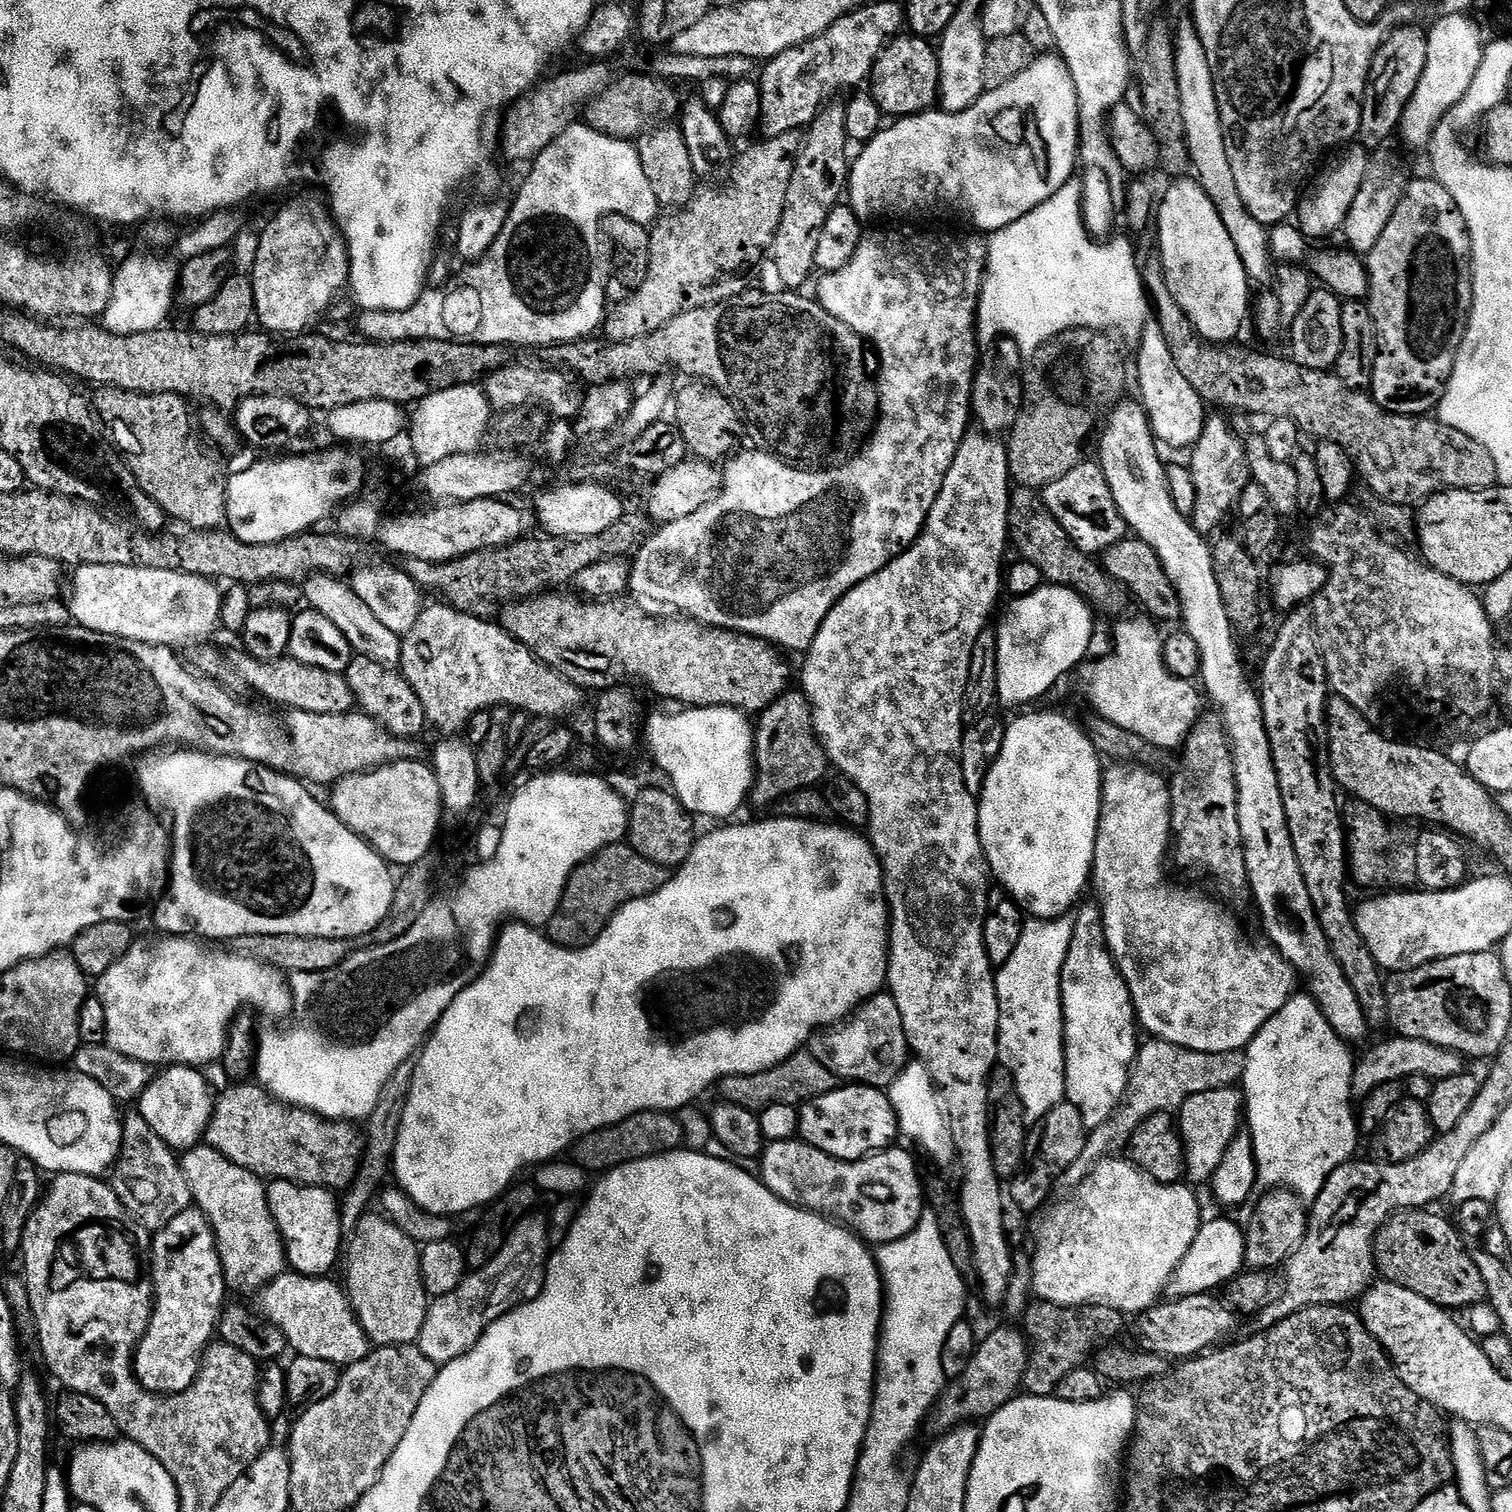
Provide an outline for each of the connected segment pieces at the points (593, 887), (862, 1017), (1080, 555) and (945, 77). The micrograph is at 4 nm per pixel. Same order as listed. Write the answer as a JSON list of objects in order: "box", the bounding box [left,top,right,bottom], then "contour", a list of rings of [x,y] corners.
[{"box":[550,842,670,946],"contour":[[[617,842],[597,852],[590,860],[585,860],[578,869],[578,874],[573,875],[565,886],[564,897],[560,902],[560,908],[553,916],[550,923],[550,935],[558,944],[569,946],[583,946],[595,937],[597,932],[604,929],[605,924],[616,915],[623,904],[629,904],[631,900],[637,900],[643,896],[649,896],[657,892],[663,884],[669,880],[670,872],[663,864],[655,864],[650,858],[646,858],[643,851],[637,850],[627,842]]]},{"box":[809,992,908,1088],"contour":[[[886,992],[876,993],[865,1001],[842,1027],[844,1028],[840,1032],[830,1030],[827,1031],[830,1032],[828,1034],[817,1033],[809,1041],[809,1055],[822,1062],[839,1079],[879,1088],[890,1085],[896,1075],[895,1069],[905,1061],[904,1056],[908,1054],[902,1018],[892,996]]]},{"box":[1008,486,1128,612],"contour":[[[1020,486],[1011,493],[1008,531],[1011,543],[1013,546],[1015,544],[1019,552],[1017,555],[1037,566],[1045,581],[1054,586],[1074,589],[1097,611],[1118,612],[1123,608],[1128,599],[1123,585],[1113,580],[1097,561],[1093,561],[1093,557],[1072,543],[1066,530],[1062,530],[1054,514],[1050,514],[1044,505],[1044,497],[1039,491]]]},{"box":[938,4,988,112],"contour":[[[960,4],[952,20],[942,31],[938,55],[940,57],[940,90],[938,104],[946,112],[964,112],[985,93],[983,66],[986,65],[988,44],[986,36],[978,27],[975,10]]]}]

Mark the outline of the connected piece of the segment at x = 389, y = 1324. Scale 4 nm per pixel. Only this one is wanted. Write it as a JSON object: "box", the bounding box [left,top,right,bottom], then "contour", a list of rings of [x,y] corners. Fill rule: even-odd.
{"box":[346,1215,430,1345],"contour":[[[383,1215],[368,1216],[361,1222],[360,1229],[352,1240],[352,1253],[348,1256],[352,1269],[348,1272],[346,1292],[360,1318],[364,1333],[373,1345],[416,1344],[419,1341],[430,1303],[430,1295],[424,1286],[423,1270],[420,1269],[420,1255],[421,1249],[417,1242]]]}

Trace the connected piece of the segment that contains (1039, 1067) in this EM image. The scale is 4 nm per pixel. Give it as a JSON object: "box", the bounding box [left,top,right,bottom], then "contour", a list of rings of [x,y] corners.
{"box":[994,914,1075,1126],"contour":[[[1070,914],[1027,919],[1014,952],[994,978],[999,1002],[997,1061],[1015,1078],[1028,1126],[1039,1125],[1066,1098],[1061,974],[1074,930],[1075,917]]]}

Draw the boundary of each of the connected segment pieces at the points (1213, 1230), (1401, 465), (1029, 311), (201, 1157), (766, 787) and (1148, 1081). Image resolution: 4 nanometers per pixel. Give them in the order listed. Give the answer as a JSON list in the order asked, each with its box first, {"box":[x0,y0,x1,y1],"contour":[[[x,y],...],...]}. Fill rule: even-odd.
[{"box":[1164,1218,1245,1300],"contour":[[[1218,1218],[1212,1221],[1209,1226],[1208,1223],[1201,1225],[1198,1234],[1195,1236],[1194,1245],[1187,1251],[1186,1257],[1176,1268],[1174,1276],[1168,1280],[1164,1291],[1165,1297],[1173,1300],[1182,1297],[1201,1296],[1215,1291],[1216,1287],[1222,1284],[1223,1286],[1227,1285],[1243,1271],[1245,1267],[1244,1254],[1244,1232],[1241,1227],[1238,1228],[1236,1223],[1224,1218]]]},{"box":[1232,350,1497,506],"contour":[[[1254,350],[1254,352],[1248,356],[1248,360],[1244,360],[1244,364],[1236,364],[1236,384],[1240,384],[1240,388],[1232,388],[1232,392],[1236,392],[1236,396],[1240,396],[1240,404],[1252,404],[1252,408],[1264,408],[1264,418],[1292,417],[1300,430],[1309,428],[1314,435],[1320,436],[1316,438],[1319,438],[1321,441],[1330,444],[1339,444],[1340,447],[1348,453],[1355,471],[1358,473],[1359,479],[1361,476],[1361,478],[1368,483],[1369,490],[1372,491],[1374,495],[1381,496],[1389,505],[1416,506],[1427,500],[1428,497],[1433,496],[1435,492],[1443,492],[1446,488],[1490,488],[1497,483],[1494,462],[1490,458],[1486,446],[1482,446],[1478,441],[1472,440],[1462,430],[1456,430],[1444,424],[1444,421],[1439,418],[1424,420],[1428,418],[1425,418],[1423,415],[1401,416],[1395,412],[1387,412],[1386,409],[1380,408],[1372,401],[1371,395],[1369,395],[1367,391],[1355,392],[1354,390],[1350,390],[1331,371],[1319,372],[1318,370],[1302,368],[1291,359],[1285,358],[1285,360],[1283,360],[1280,354],[1274,354],[1270,360],[1260,360],[1260,350]]]},{"box":[978,194,1150,349],"contour":[[[1061,194],[1052,196],[1042,206],[1035,208],[1030,214],[1026,214],[1022,218],[1018,218],[1010,226],[1006,226],[1000,232],[991,233],[991,240],[988,244],[988,260],[986,259],[986,275],[982,280],[982,291],[978,301],[979,311],[982,313],[982,328],[988,332],[1005,332],[1009,336],[1011,343],[1018,349],[1021,344],[1037,344],[1040,348],[1048,340],[1053,340],[1055,336],[1061,336],[1063,332],[1070,332],[1074,328],[1083,328],[1085,330],[1109,330],[1113,328],[1116,332],[1121,332],[1124,336],[1133,336],[1139,338],[1143,334],[1145,321],[1149,319],[1150,308],[1146,300],[1146,292],[1144,296],[1144,286],[1142,280],[1143,275],[1140,271],[1138,263],[1138,252],[1130,241],[1122,242],[1104,242],[1108,240],[1095,240],[1089,233],[1084,215],[1081,212],[1081,197],[1068,196],[1069,194]]]},{"box":[178,1146,285,1282],"contour":[[[207,1146],[187,1149],[178,1165],[187,1173],[193,1201],[208,1218],[229,1277],[257,1276],[260,1282],[267,1282],[285,1271],[284,1241],[268,1209],[268,1190],[261,1177],[230,1163],[219,1150]]]},{"box":[750,690,828,806],"contour":[[[789,690],[759,715],[754,735],[755,783],[750,793],[751,803],[760,806],[770,804],[778,798],[790,796],[807,787],[818,784],[818,780],[828,771],[827,759],[823,748],[810,733],[810,709],[808,698],[800,690]]]},{"box":[1084,1038,1244,1158],"contour":[[[1148,1038],[1139,1045],[1136,1061],[1131,1068],[1127,1095],[1123,1103],[1116,1109],[1111,1121],[1099,1130],[1091,1133],[1084,1156],[1104,1158],[1115,1148],[1122,1149],[1129,1143],[1134,1131],[1147,1123],[1152,1114],[1159,1111],[1172,1112],[1178,1110],[1194,1094],[1202,1094],[1206,1090],[1223,1088],[1231,1085],[1236,1077],[1244,1074],[1244,1056],[1239,1052],[1195,1052],[1165,1040]]]}]

